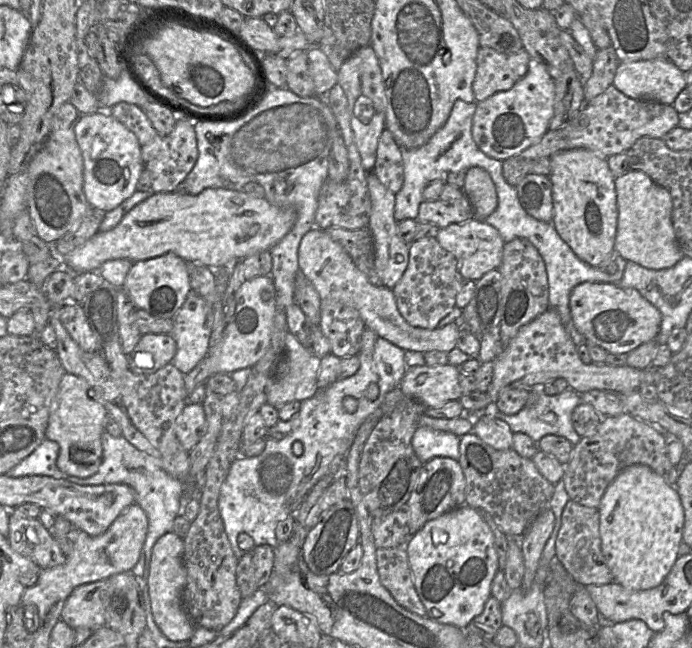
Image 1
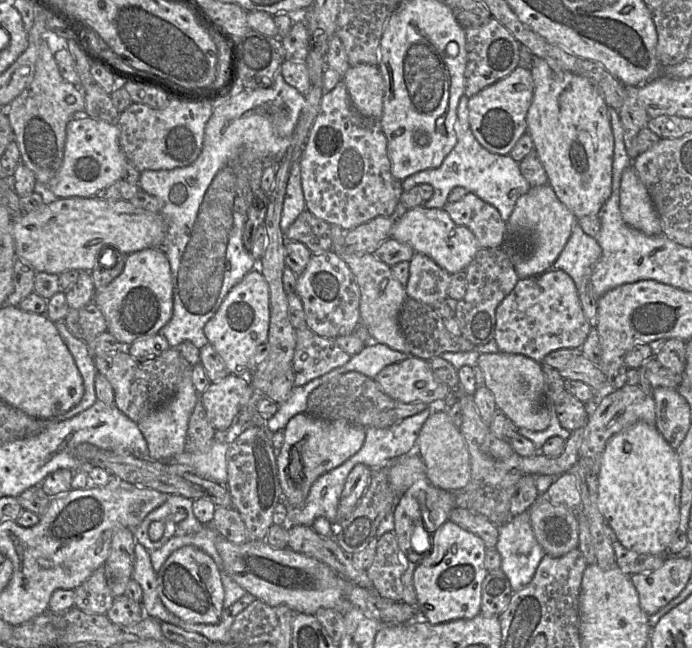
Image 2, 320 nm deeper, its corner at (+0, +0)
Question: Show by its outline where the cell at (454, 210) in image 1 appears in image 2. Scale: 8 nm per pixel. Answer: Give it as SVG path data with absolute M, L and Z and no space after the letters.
M468 192L460 201L446 203L443 209L456 224L467 227L474 234L480 248L499 249L502 247L507 236L507 222L491 204Z

